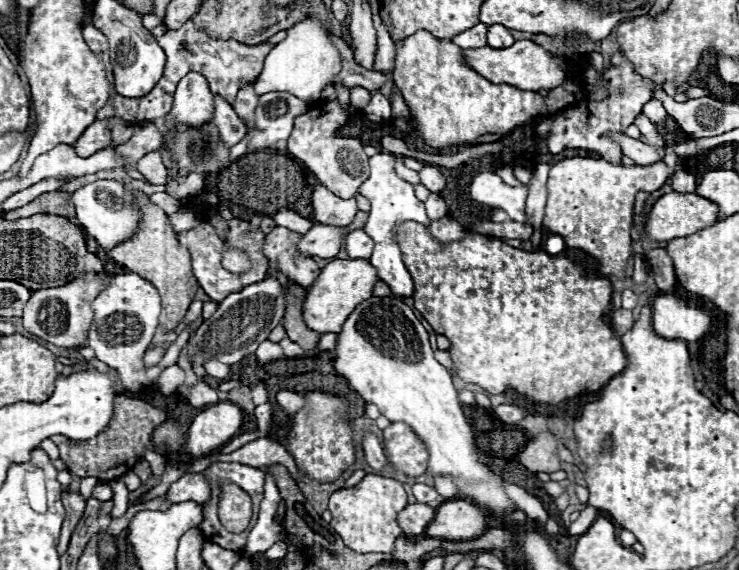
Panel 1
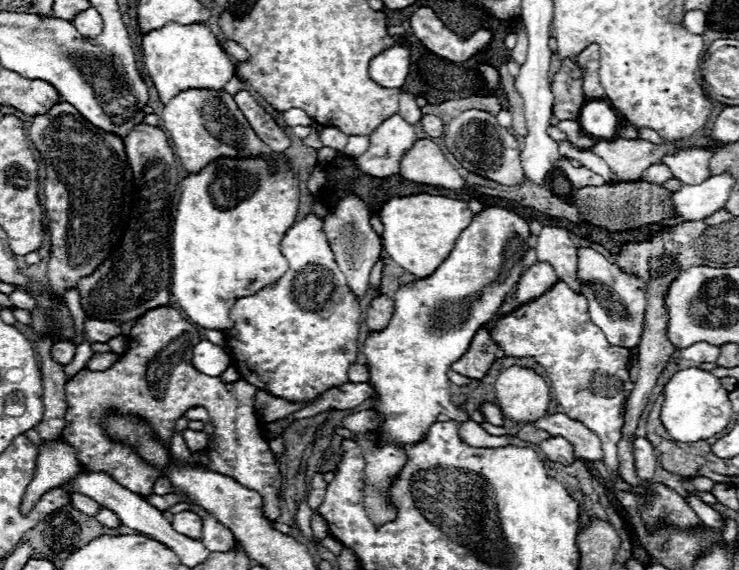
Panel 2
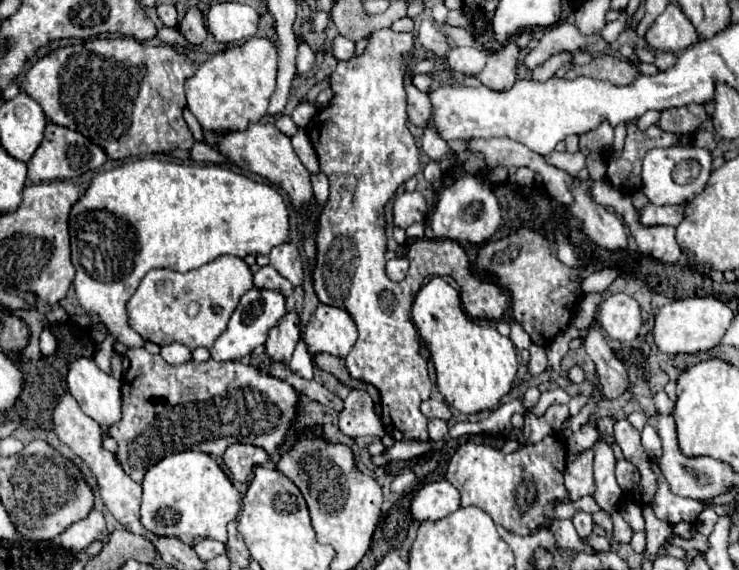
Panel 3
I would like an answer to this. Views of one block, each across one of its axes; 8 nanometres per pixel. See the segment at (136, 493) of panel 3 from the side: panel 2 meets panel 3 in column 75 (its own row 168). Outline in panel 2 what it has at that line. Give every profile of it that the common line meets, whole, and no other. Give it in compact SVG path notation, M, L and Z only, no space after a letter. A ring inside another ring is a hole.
M420 138L400 158L400 174L406 180L442 186L442 188L464 188L464 180L446 162L442 150L428 138Z

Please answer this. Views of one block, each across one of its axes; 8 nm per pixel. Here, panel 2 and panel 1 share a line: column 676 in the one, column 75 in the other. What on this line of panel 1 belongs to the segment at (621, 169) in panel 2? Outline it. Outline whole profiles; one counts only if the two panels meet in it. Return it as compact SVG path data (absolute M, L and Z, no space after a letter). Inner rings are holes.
M96 120L74 142L74 148L76 148L78 156L92 156L110 144L112 144L112 136L110 136L108 120Z

